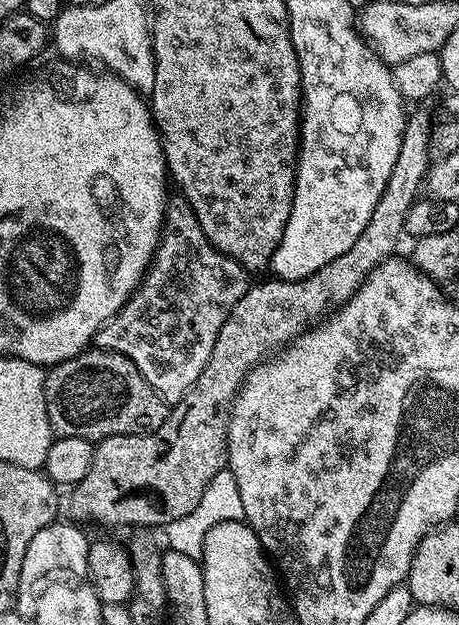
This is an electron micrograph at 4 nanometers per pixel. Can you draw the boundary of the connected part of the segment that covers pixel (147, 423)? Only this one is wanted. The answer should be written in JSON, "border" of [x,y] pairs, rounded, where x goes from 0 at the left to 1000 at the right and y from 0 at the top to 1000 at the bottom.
{"border":[[[183,558],[96,598],[98,654],[122,698],[214,706],[240,696],[312,696],[364,672],[368,646],[307,603],[298,584],[253,562]]]}

